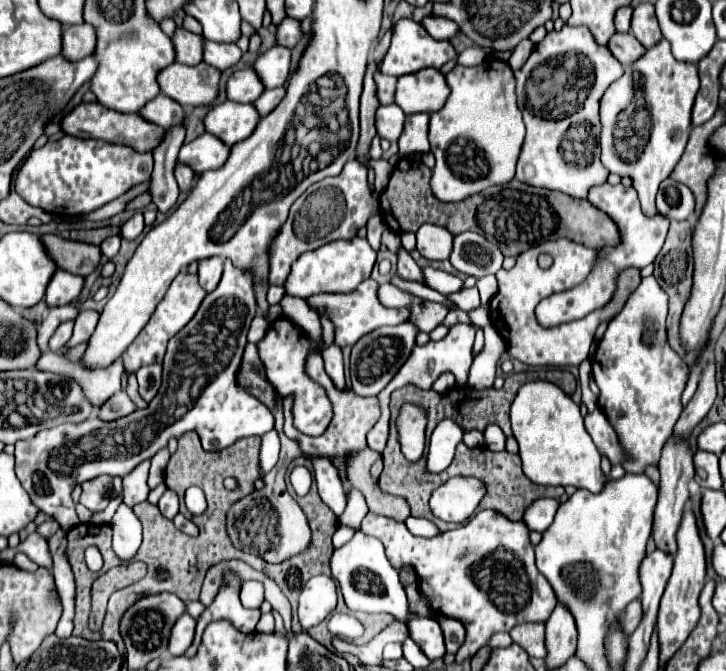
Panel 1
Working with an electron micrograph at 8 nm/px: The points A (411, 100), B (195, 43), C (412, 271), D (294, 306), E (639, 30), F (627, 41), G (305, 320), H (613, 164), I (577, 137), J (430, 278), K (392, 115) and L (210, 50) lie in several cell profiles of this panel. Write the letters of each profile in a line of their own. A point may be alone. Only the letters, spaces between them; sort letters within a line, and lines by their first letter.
A
B
C
D G
E
F
H
I
J
K
L

